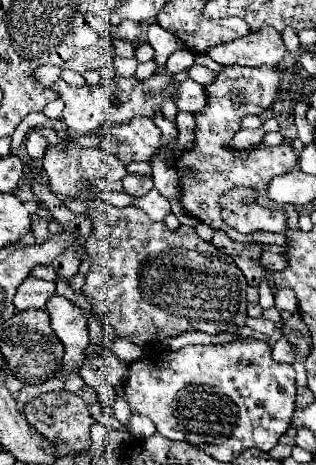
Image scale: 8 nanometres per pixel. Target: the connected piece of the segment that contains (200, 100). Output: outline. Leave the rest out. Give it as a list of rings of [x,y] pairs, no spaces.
[[[185,80],[179,84],[177,88],[177,108],[183,112],[199,112],[203,110],[203,106],[207,104],[207,96],[203,94],[203,86],[193,82],[193,80]]]

